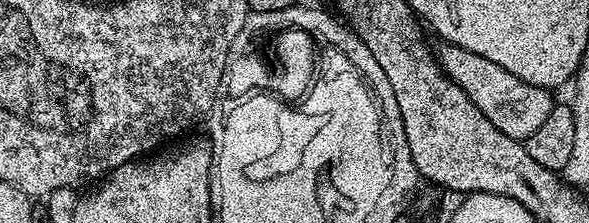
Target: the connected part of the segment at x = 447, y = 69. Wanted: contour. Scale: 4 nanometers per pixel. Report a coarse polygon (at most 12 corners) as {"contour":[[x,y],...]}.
{"contour":[[445,41],[442,74],[525,141],[554,106],[547,88]]}

